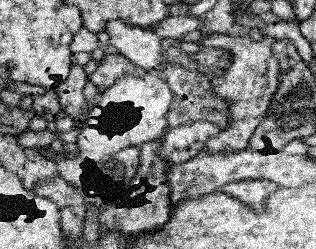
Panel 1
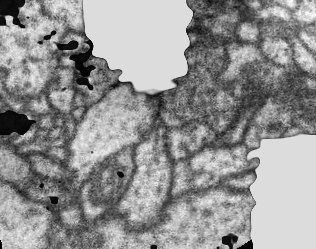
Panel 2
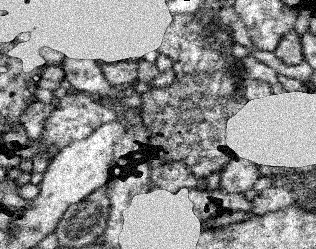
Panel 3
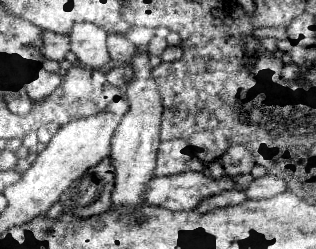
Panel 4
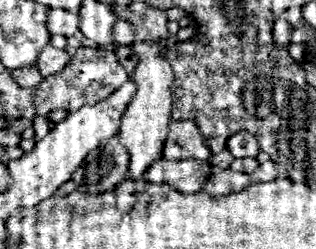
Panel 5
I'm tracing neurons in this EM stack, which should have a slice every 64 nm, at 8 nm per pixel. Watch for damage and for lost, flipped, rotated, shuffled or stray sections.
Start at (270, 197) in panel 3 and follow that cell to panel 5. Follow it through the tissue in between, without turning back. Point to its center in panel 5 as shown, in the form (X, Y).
(269, 171)

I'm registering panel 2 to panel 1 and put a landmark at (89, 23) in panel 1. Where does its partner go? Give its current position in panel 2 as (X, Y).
(77, 28)

